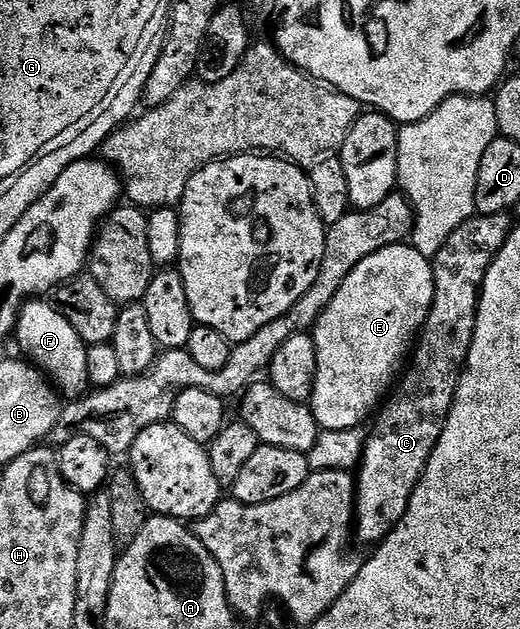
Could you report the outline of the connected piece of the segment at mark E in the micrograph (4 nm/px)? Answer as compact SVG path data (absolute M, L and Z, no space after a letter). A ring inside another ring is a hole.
M412 244L388 245L385 249L363 259L351 270L331 304L318 318L311 333L317 348L317 370L311 408L313 418L322 430L341 432L344 429L355 429L362 424L360 421L368 419L369 412L371 417L390 392L402 368L401 360L405 356L405 360L410 356L432 306L433 266L430 258L413 248Z

